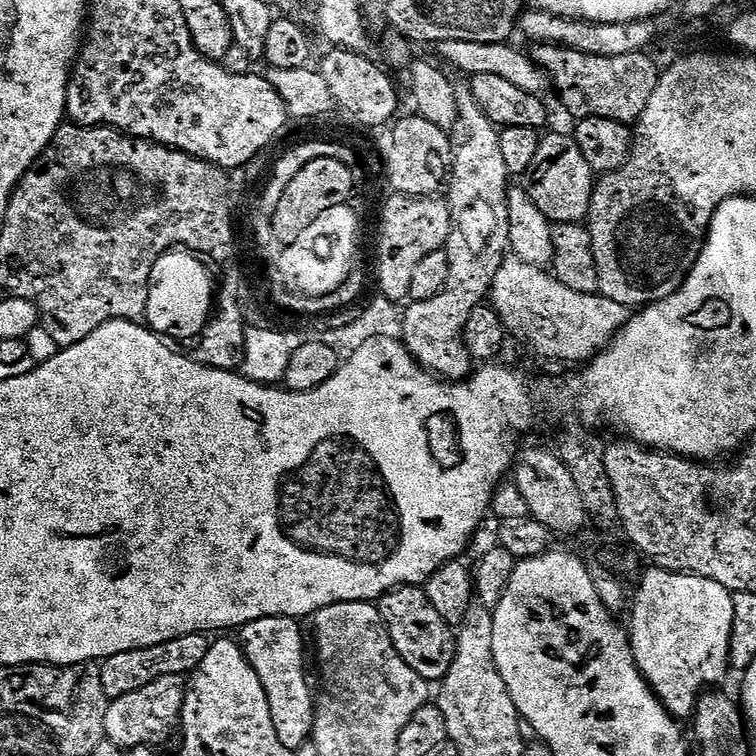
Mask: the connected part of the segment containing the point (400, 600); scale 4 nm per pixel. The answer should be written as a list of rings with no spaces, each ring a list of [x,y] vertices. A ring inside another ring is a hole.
[[[420,586],[393,588],[385,596],[380,597],[378,607],[398,654],[402,654],[406,663],[423,680],[429,682],[443,680],[450,666],[454,666],[456,632],[453,625],[444,621],[442,615],[434,610],[425,589]]]

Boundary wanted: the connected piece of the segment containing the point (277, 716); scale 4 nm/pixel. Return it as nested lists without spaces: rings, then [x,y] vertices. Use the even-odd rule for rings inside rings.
[[[263,616],[243,625],[238,632],[239,643],[248,655],[250,666],[266,690],[278,738],[282,738],[287,748],[293,750],[310,740],[316,717],[314,692],[312,696],[308,676],[304,673],[304,632],[300,624],[299,619],[291,616]]]

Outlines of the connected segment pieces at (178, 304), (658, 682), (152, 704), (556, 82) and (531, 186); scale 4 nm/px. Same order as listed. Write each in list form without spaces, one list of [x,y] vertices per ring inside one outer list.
[[[169,250],[163,252],[152,267],[146,324],[153,332],[173,341],[195,341],[208,325],[214,311],[212,276],[195,255],[197,253],[192,250]]]
[[[652,566],[637,586],[630,600],[632,628],[630,639],[636,664],[645,680],[652,686],[660,703],[673,718],[691,717],[696,703],[705,691],[720,686],[730,673],[730,634],[734,626],[734,602],[732,593],[718,582],[705,576],[694,576],[690,572],[669,572],[668,569]]]
[[[160,674],[149,684],[109,699],[104,735],[111,743],[131,750],[135,744],[164,744],[181,727],[186,684],[176,674]]]
[[[543,42],[533,48],[536,49],[531,49],[532,61],[548,75],[551,87],[554,92],[556,88],[565,110],[572,118],[597,116],[631,125],[640,117],[642,110],[646,110],[646,102],[650,102],[650,94],[654,94],[654,86],[660,80],[661,69],[656,68],[647,51],[610,57],[584,54]]]
[[[551,132],[540,137],[538,152],[526,173],[526,191],[534,206],[538,206],[538,210],[542,210],[544,217],[552,224],[579,224],[588,218],[594,173],[582,150],[578,150],[575,135]]]

